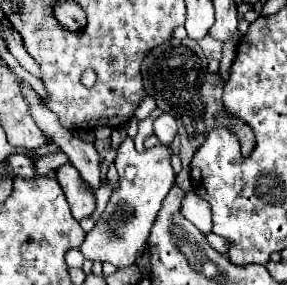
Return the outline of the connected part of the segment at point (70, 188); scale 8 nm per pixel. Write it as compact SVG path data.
M70 162L56 170L56 180L60 182L60 186L66 194L72 216L76 220L92 216L92 212L96 210L94 192L92 192L92 188L88 188L88 184L84 184L84 180L80 180L80 174L76 172L76 168L72 168Z

